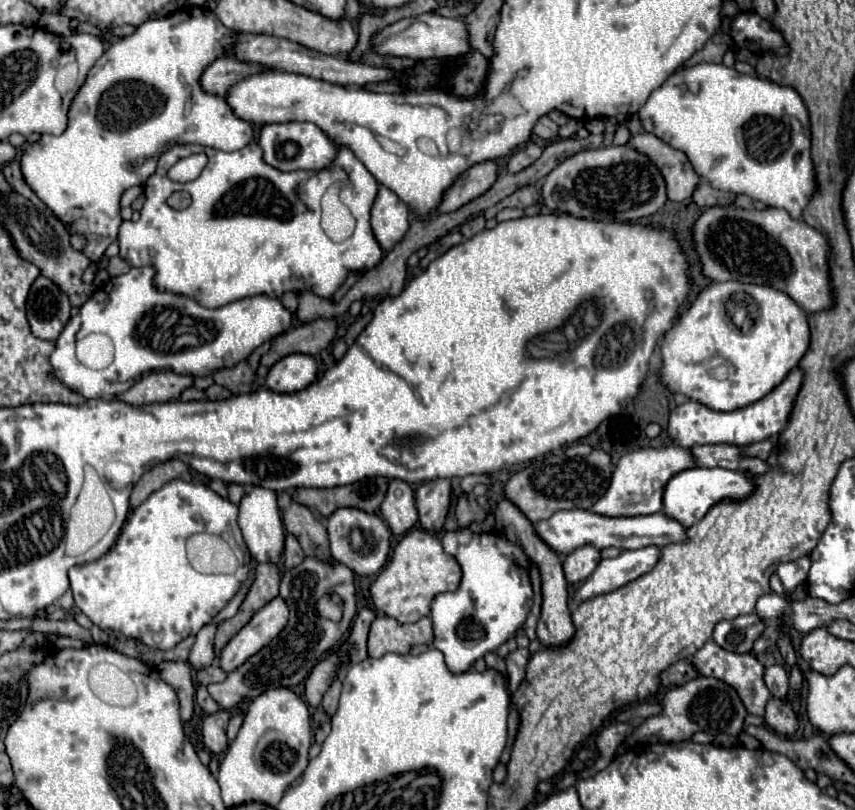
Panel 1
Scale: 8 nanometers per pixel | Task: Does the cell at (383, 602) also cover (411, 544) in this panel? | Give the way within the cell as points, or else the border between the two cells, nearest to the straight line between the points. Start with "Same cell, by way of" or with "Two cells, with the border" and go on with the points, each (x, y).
Same cell, by way of (380, 595)

